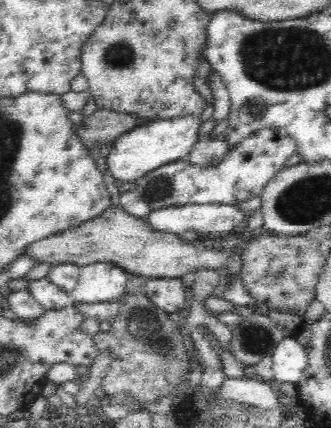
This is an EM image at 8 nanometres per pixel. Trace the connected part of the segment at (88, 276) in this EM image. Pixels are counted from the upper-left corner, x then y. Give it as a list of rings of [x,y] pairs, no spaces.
[[[97,262],[80,267],[78,281],[73,292],[69,293],[72,305],[96,304],[117,301],[128,289],[129,275],[108,262]]]

